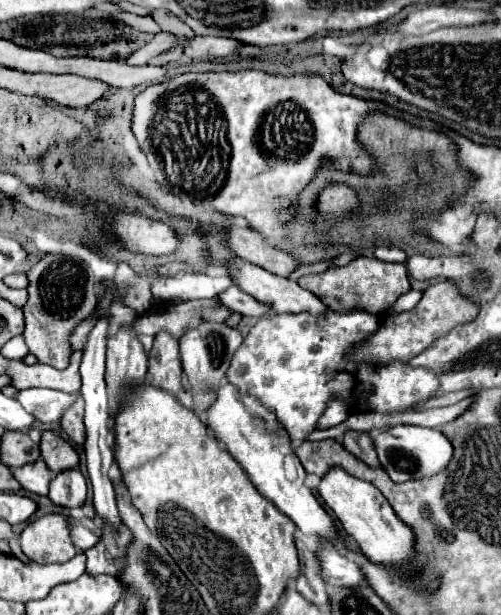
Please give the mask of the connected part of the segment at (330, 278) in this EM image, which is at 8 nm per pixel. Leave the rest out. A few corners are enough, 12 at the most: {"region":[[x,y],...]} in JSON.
{"region":[[361,257],[303,275],[333,311],[381,313],[407,293],[405,263]]}

